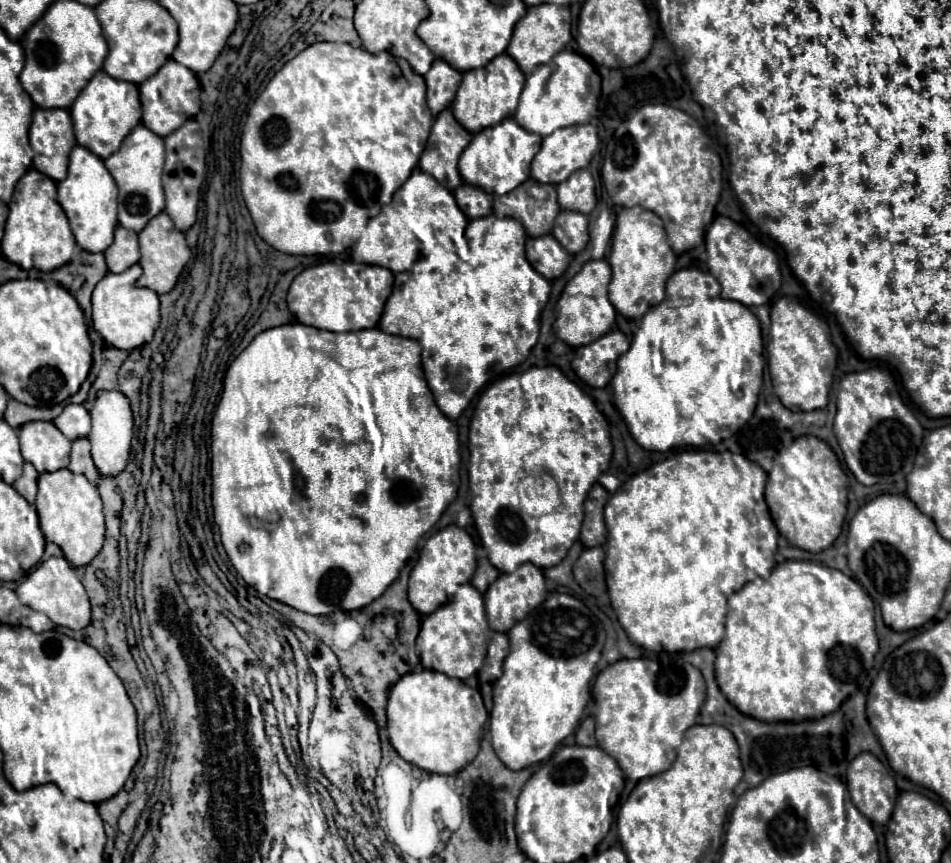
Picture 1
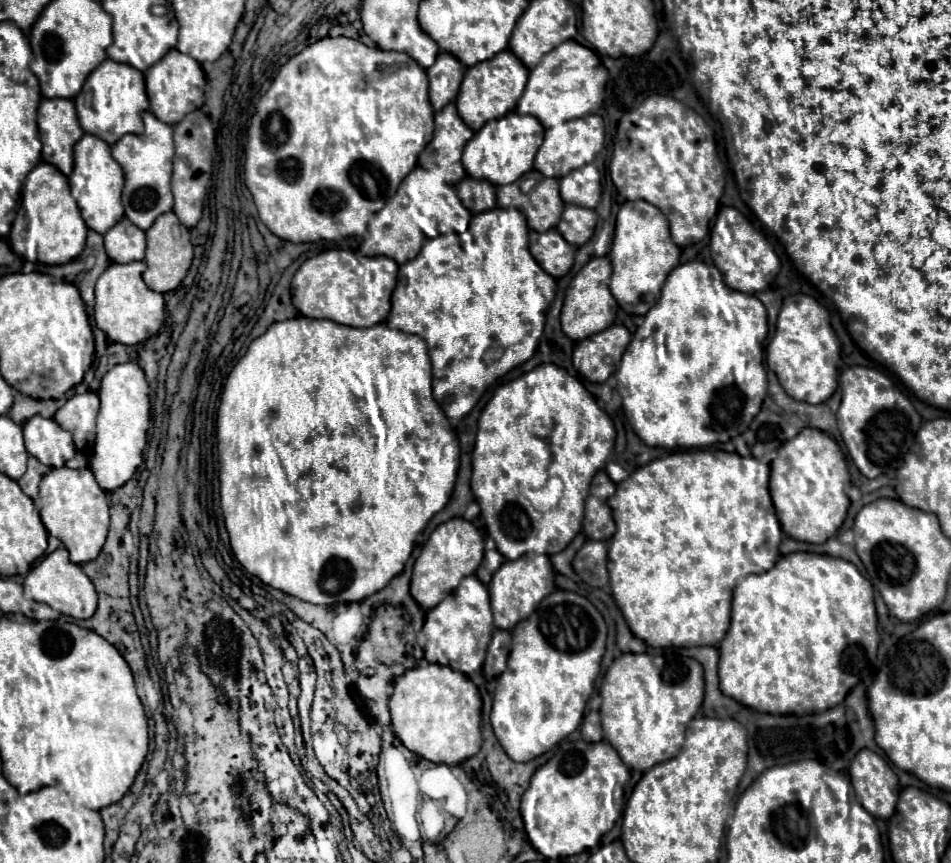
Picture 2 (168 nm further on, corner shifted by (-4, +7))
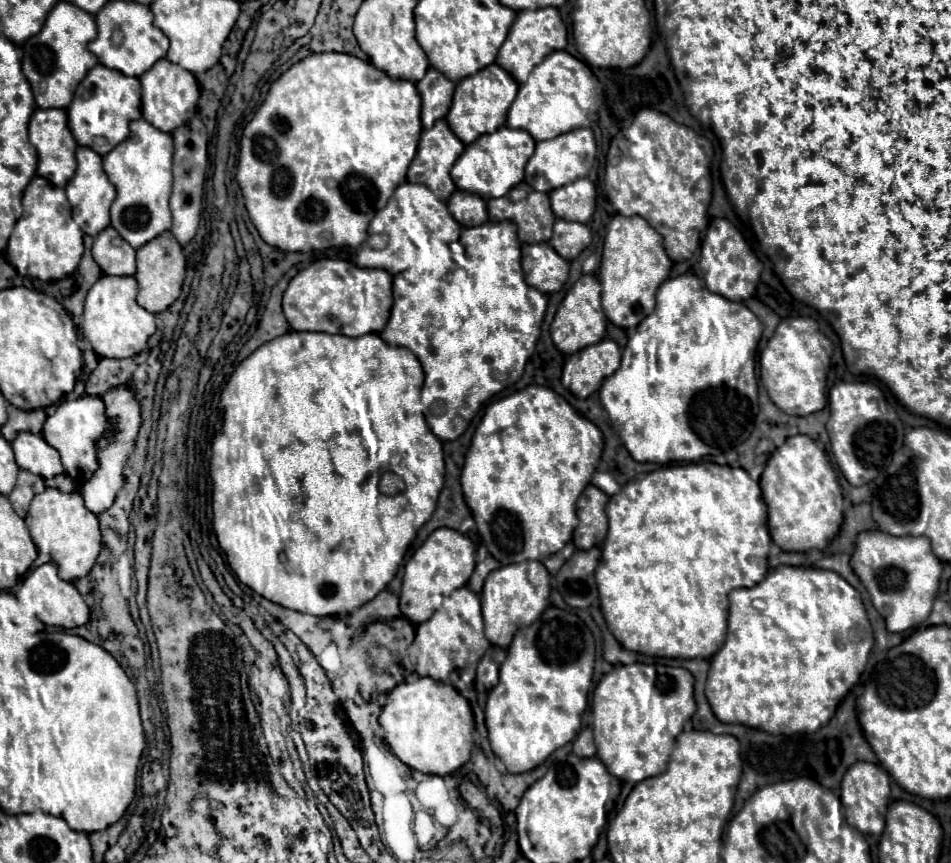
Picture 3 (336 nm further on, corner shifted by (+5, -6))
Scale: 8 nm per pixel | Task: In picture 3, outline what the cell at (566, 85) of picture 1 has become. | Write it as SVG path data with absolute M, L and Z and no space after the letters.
M557 50L537 64L529 80L519 86L517 98L513 100L507 114L507 124L511 128L527 130L537 142L549 140L569 130L589 126L589 114L597 112L601 94L603 86L589 66L565 50Z

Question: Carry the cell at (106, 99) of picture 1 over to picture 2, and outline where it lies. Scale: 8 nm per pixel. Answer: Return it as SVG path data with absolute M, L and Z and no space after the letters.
M106 59L90 73L82 93L74 99L74 105L80 119L80 127L86 133L104 139L108 145L114 145L126 133L142 133L144 131L142 111L148 109L144 73L126 63Z

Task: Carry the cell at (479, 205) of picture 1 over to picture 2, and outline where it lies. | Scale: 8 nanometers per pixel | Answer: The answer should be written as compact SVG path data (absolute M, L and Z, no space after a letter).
M464 177L462 183L456 185L456 191L462 205L472 213L482 213L496 207L496 189L488 181Z

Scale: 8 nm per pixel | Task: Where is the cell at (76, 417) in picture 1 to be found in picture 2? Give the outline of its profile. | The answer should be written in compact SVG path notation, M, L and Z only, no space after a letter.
M88 391L82 395L70 397L54 415L54 421L72 433L74 445L84 455L90 455L94 439L96 439L96 415L98 415L100 399L96 393Z

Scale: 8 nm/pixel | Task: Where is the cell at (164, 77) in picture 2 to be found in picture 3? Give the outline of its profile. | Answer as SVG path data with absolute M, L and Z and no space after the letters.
M161 58L149 72L145 72L141 78L141 108L143 118L153 124L161 132L173 132L181 124L189 122L197 112L197 100L199 100L199 86L191 72L185 72L181 66Z

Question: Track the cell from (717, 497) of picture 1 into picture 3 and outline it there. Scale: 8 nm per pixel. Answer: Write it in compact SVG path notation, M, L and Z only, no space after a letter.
M671 464L667 468L649 472L639 480L627 482L621 492L609 498L605 506L609 518L609 532L603 544L603 558L595 570L601 612L607 620L613 636L623 644L623 648L657 658L705 658L709 660L723 644L727 632L728 594L733 588L753 588L765 578L768 570L768 554L772 545L769 528L767 528L767 508L761 496L759 482L755 482L743 468L719 466L719 464Z

